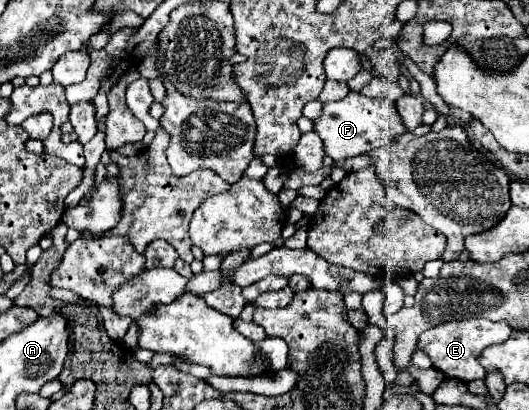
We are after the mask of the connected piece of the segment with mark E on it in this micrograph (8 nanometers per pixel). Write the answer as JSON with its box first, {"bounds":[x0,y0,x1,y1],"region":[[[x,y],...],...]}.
{"bounds":[418,319,512,383],"region":[[[464,319],[464,321],[450,321],[438,327],[432,327],[420,335],[418,347],[426,351],[438,371],[446,377],[460,379],[464,383],[474,379],[484,379],[486,371],[478,363],[478,355],[496,343],[504,343],[510,337],[512,329],[506,321],[486,321],[486,319]]]}

